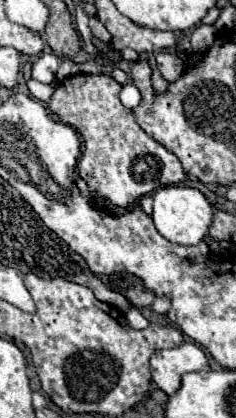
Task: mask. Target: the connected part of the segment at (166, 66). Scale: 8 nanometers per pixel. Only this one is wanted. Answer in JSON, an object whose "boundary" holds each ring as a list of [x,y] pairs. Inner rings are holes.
{"boundary":[[[158,52],[154,58],[156,58],[156,62],[158,62],[158,68],[160,68],[162,76],[164,76],[168,82],[174,82],[174,80],[184,72],[184,60],[182,60],[178,54]]]}

